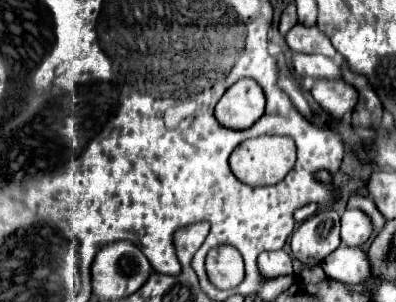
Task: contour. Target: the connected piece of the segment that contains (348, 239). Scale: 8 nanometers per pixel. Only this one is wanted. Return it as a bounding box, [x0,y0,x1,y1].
[341,210,373,246]

